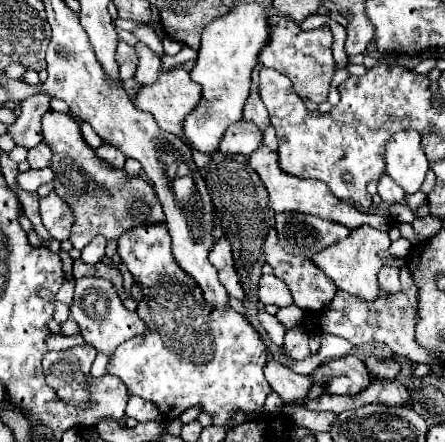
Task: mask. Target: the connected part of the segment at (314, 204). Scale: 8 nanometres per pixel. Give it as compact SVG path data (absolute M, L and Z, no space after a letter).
M261 144L261 146L249 156L249 166L259 174L263 186L267 188L269 206L271 206L275 212L299 210L299 212L307 212L307 214L313 214L313 216L319 216L319 218L325 218L325 220L341 222L341 224L349 226L349 230L359 228L359 226L363 226L363 224L373 226L373 228L377 228L377 230L385 230L385 232L391 228L389 220L385 220L383 216L363 214L363 212L359 212L357 208L353 208L351 204L347 204L347 202L335 198L325 182L321 182L321 180L305 180L305 178L297 178L297 176L291 176L291 174L283 172L283 170L279 168L279 162L277 162L277 152L269 150L265 144Z

